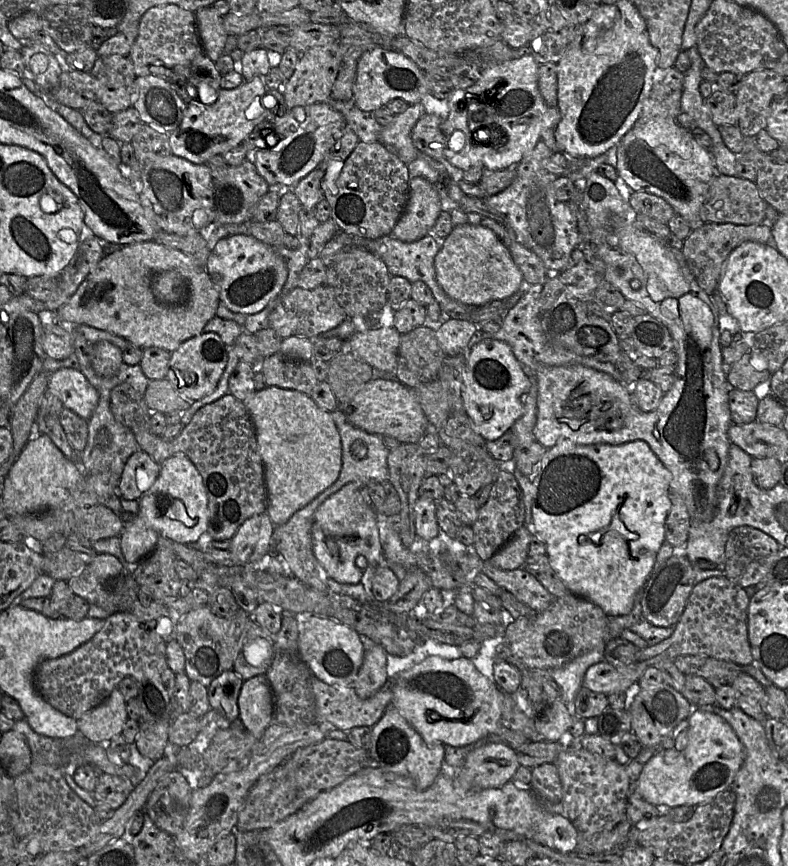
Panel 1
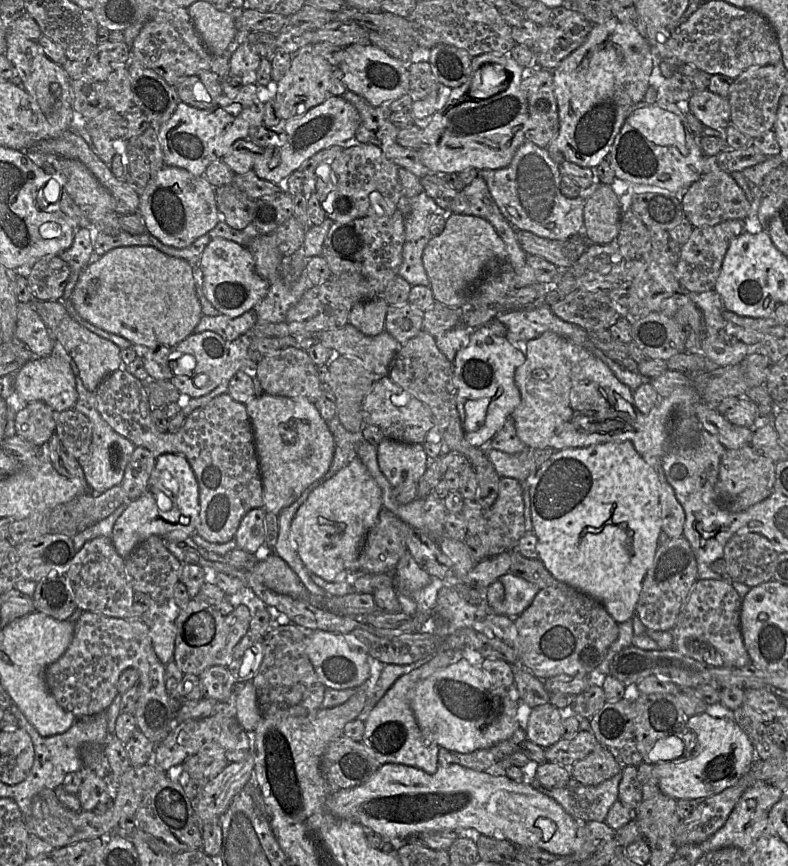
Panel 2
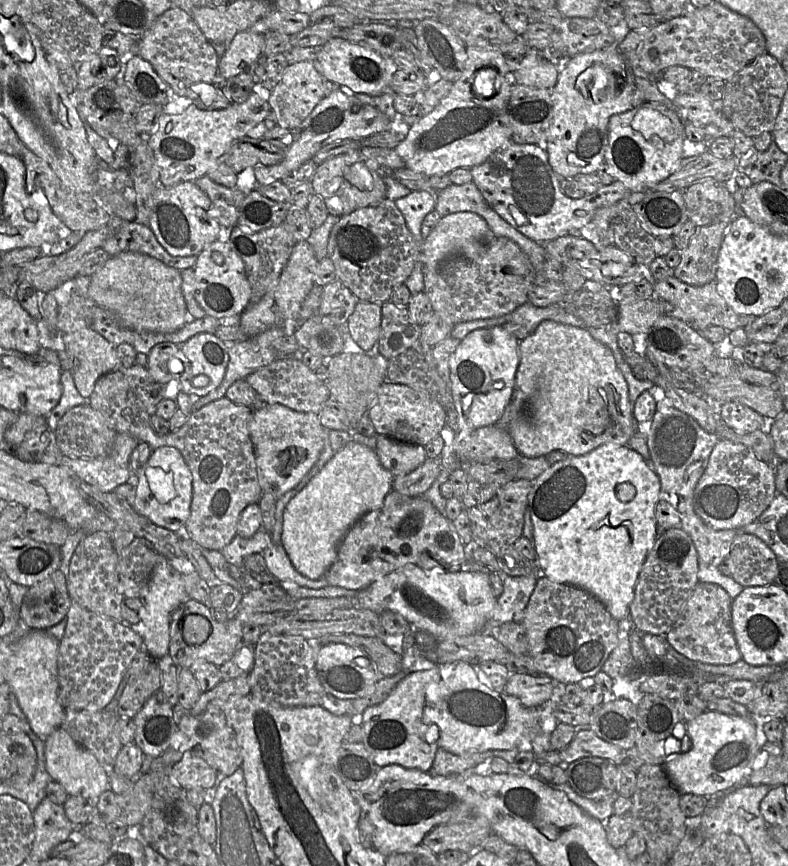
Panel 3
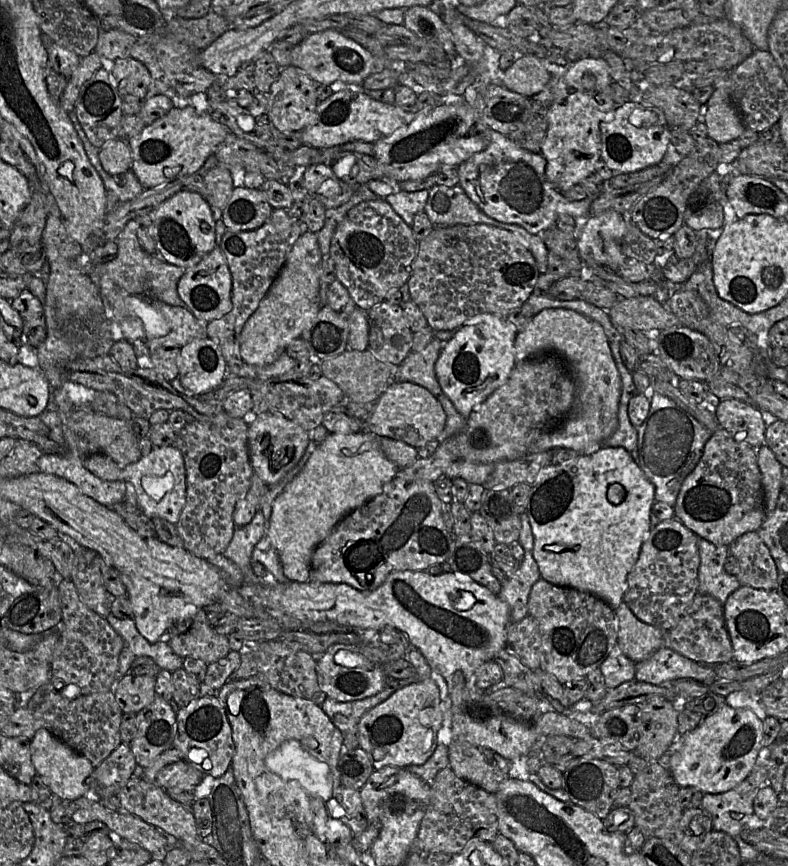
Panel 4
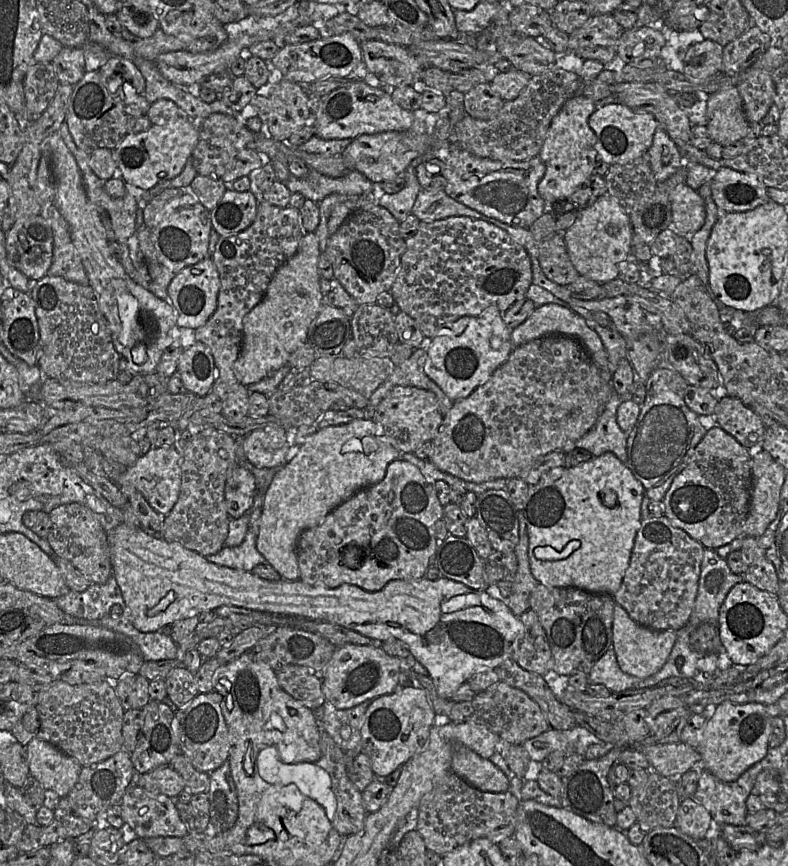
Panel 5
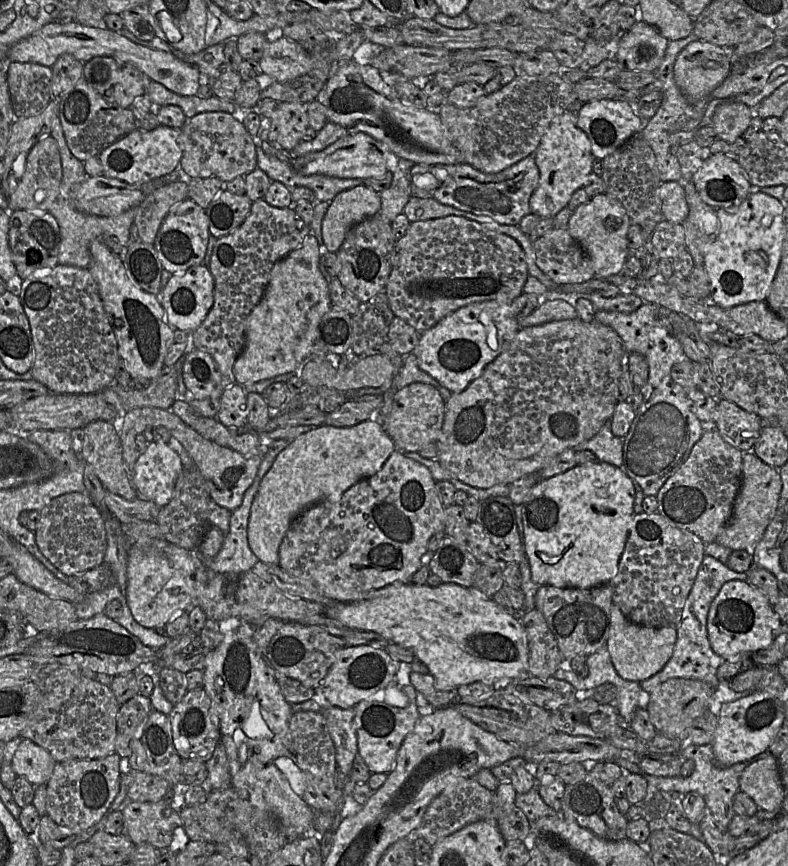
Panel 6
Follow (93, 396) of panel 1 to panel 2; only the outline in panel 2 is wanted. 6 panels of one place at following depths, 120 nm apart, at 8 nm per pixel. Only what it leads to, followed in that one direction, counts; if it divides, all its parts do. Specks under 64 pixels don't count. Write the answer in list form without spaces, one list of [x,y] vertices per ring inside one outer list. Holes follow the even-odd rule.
[[[55,339],[51,353],[43,358],[35,358],[25,363],[14,376],[17,406],[32,401],[42,401],[56,413],[74,409],[78,399],[76,381],[68,355],[63,345]]]

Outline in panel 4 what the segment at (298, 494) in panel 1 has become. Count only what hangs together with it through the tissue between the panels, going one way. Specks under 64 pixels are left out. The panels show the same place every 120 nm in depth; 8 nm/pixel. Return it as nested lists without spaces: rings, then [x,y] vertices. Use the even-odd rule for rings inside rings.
[[[270,411],[251,416],[247,420],[248,451],[253,472],[267,485],[274,485],[302,458],[310,442],[308,431],[284,416]]]

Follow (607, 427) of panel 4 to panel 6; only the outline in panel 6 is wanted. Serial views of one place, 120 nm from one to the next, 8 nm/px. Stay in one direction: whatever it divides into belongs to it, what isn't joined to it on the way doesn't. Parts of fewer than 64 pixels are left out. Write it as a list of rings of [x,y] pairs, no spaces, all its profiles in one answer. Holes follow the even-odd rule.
[[[561,299],[542,300],[540,305],[527,317],[519,319],[519,328],[539,326],[548,322],[578,318],[574,301]]]

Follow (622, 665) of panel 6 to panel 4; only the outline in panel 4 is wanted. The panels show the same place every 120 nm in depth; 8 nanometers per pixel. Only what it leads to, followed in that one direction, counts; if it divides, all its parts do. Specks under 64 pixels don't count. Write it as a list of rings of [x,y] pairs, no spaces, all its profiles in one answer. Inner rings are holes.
[[[623,602],[615,609],[618,645],[634,663],[649,658],[664,646],[665,633],[639,620]]]

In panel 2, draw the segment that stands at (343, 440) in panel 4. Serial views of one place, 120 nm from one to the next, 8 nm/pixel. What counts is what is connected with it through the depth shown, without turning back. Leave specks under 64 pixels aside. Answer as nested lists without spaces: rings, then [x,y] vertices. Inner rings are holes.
[[[356,457],[332,478],[312,491],[299,507],[291,523],[290,541],[311,574],[327,582],[347,579],[343,576],[354,571],[364,539],[377,523],[382,508],[383,498],[380,487],[359,457]]]

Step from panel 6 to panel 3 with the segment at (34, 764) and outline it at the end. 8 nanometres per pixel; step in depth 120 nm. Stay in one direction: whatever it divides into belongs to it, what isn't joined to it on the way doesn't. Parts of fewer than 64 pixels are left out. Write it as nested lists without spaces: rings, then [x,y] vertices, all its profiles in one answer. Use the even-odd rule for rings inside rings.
[[[63,728],[55,729],[45,739],[46,769],[52,779],[60,783],[67,794],[84,798],[98,798],[109,786],[107,771],[97,758],[87,749],[79,745]]]

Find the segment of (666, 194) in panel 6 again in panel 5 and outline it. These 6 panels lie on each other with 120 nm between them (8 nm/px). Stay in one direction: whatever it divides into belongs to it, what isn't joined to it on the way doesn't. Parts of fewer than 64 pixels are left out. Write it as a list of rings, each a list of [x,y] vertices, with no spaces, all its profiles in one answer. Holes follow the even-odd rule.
[[[686,183],[678,184],[670,193],[672,228],[678,234],[695,233],[706,217],[703,198]]]

